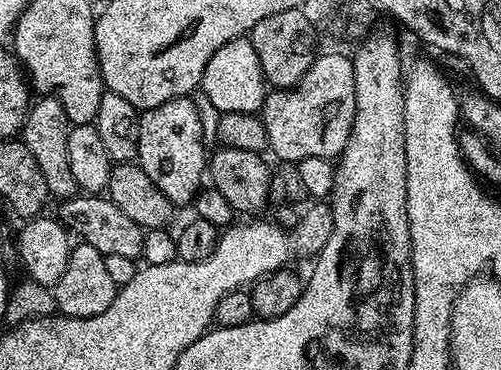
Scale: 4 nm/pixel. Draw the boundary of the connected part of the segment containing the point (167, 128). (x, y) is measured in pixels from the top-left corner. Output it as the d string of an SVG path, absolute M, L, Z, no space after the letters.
M180 96L171 102L163 102L163 106L144 109L140 118L136 163L140 164L147 178L151 178L151 182L163 190L172 204L192 205L207 176L207 137L199 122L195 102L189 96Z

